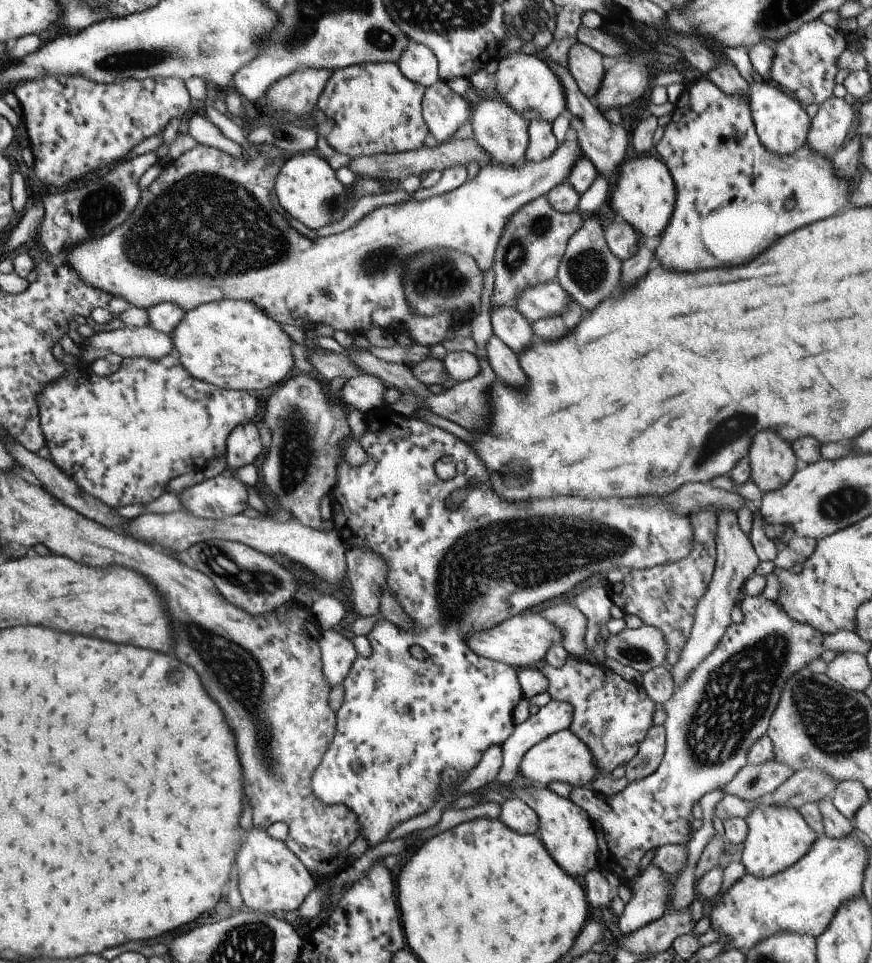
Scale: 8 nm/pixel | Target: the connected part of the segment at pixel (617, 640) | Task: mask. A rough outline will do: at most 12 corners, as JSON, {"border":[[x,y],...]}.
{"border":[[651,625],[625,627],[601,643],[609,661],[641,674],[665,664]]}

